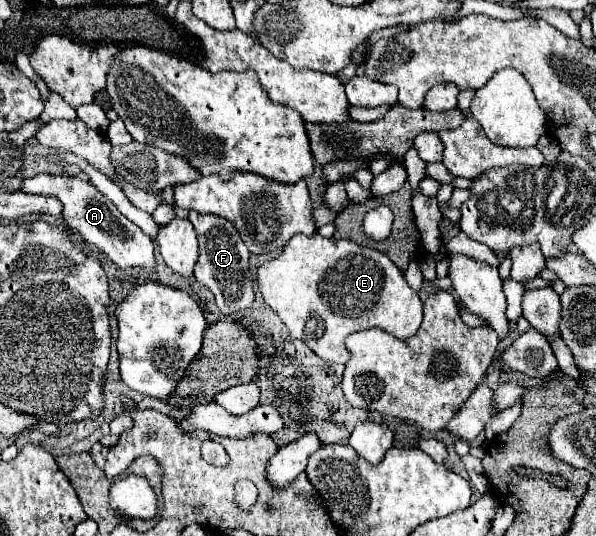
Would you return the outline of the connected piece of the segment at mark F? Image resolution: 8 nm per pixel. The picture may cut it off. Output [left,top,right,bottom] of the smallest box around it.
[188,210,254,314]

